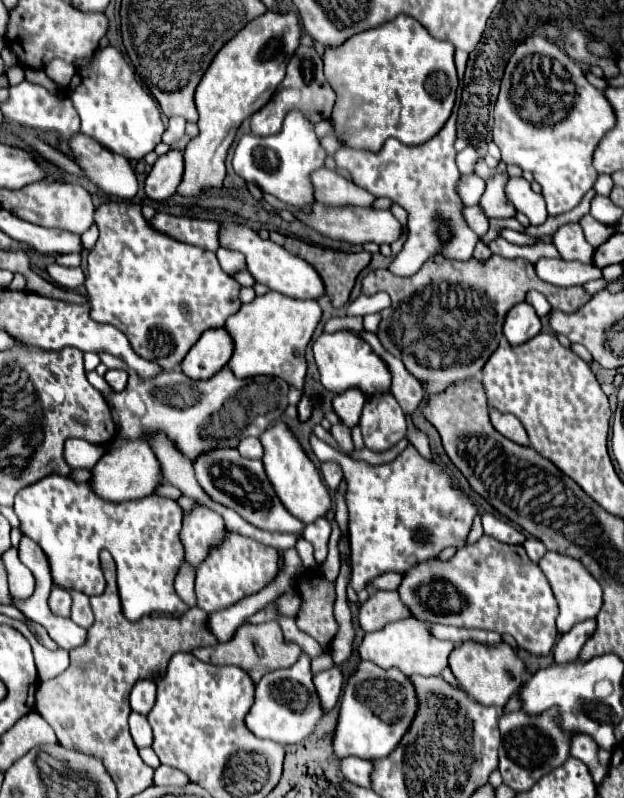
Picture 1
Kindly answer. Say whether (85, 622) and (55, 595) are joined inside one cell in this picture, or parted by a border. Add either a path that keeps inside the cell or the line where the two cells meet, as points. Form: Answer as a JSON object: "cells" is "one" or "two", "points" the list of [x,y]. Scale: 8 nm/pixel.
{"cells":"two","points":[[69,591],[69,593],[72,595],[70,619]]}

